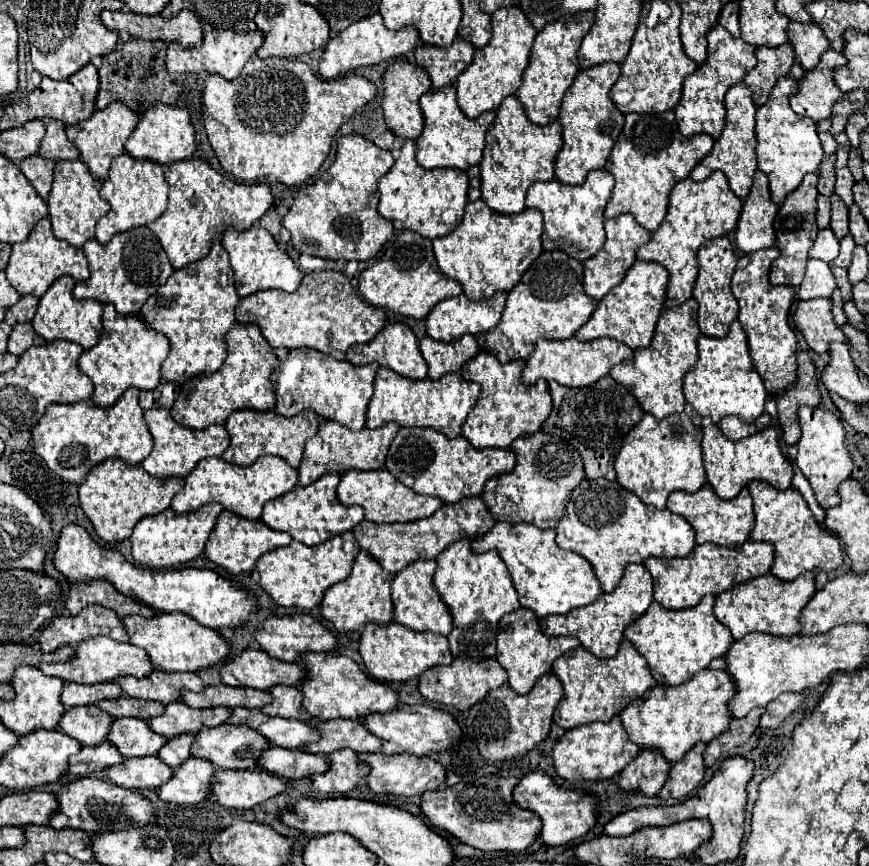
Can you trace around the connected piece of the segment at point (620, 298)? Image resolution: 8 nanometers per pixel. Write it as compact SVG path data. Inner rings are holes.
M636 260L634 266L630 266L630 270L626 272L626 278L622 278L622 282L598 302L590 320L576 332L576 338L584 342L598 338L614 338L624 342L632 350L650 346L658 316L664 310L666 282L668 272L660 264Z

